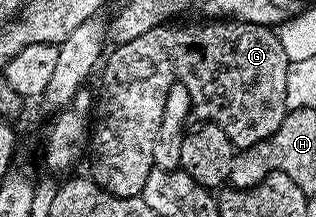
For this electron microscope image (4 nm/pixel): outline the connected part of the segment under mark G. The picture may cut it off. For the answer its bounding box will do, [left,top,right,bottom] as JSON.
[89,18,289,197]

